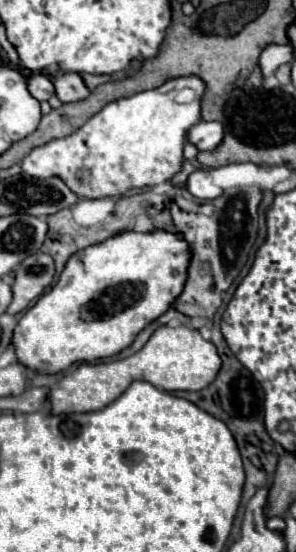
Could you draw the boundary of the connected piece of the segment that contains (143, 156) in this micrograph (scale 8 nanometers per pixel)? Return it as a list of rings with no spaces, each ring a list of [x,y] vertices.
[[[174,77],[162,83],[156,89],[140,91],[132,97],[116,99],[104,105],[96,115],[92,115],[78,131],[68,137],[52,139],[46,145],[34,147],[22,161],[22,171],[36,179],[60,177],[78,197],[84,199],[100,199],[100,197],[116,197],[124,195],[130,189],[142,189],[150,185],[158,185],[170,181],[176,173],[182,171],[184,163],[184,145],[188,141],[188,131],[196,123],[202,121],[200,115],[200,99],[206,91],[206,85],[200,77]]]

